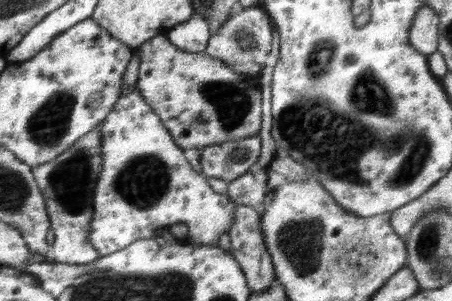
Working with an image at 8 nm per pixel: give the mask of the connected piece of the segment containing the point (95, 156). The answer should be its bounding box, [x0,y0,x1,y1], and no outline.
[33,126,102,265]

